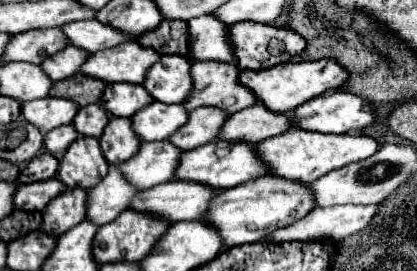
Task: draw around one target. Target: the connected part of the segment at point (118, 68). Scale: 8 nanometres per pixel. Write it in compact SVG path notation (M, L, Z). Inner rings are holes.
M136 40L122 42L110 50L90 54L86 62L80 66L80 72L98 78L102 82L130 82L142 84L146 70L158 60L160 56L154 50L146 50L138 46Z

